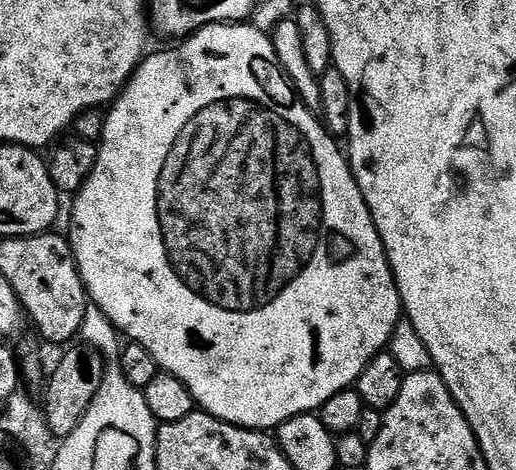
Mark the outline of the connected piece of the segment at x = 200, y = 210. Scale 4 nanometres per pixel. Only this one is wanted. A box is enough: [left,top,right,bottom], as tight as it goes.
[69,22,401,430]

